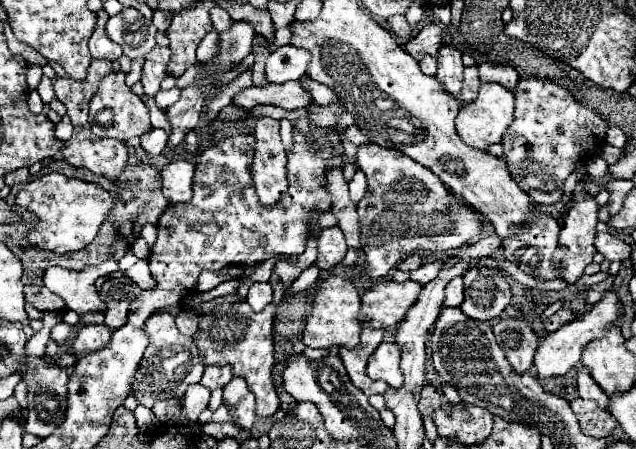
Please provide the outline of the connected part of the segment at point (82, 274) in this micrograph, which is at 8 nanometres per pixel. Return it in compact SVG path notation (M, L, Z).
M105 261L95 267L83 267L81 271L71 271L63 267L47 269L47 289L63 297L67 309L83 315L87 311L103 311L105 303L95 291L95 281L119 271L117 261Z

